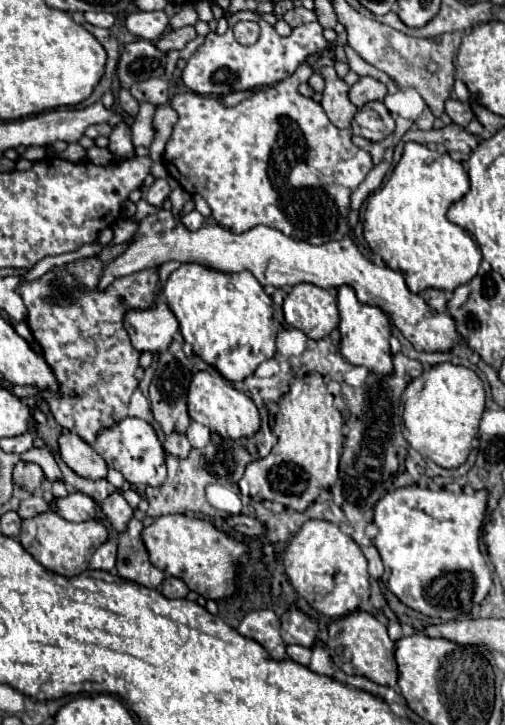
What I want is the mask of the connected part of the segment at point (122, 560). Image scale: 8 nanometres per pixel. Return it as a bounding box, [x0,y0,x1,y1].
[118,518,164,588]

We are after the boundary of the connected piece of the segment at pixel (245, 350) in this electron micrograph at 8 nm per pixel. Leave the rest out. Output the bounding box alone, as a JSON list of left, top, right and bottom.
[162,264,276,380]

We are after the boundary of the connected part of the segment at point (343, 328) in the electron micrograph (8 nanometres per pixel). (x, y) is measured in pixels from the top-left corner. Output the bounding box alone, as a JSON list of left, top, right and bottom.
[338,284,392,374]

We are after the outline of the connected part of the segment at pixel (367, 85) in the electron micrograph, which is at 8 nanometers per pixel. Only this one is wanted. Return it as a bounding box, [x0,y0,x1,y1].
[350,78,386,106]

